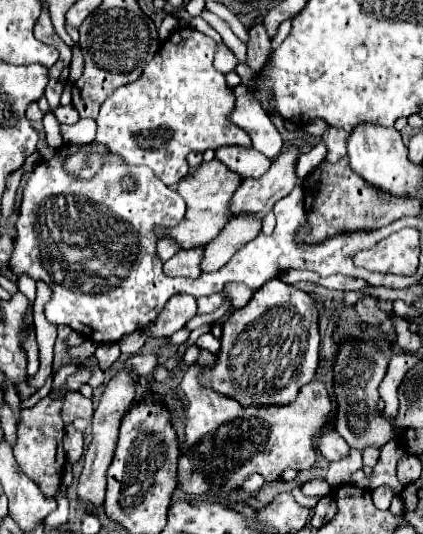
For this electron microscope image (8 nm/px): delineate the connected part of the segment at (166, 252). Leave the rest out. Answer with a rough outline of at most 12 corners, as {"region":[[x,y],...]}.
{"region":[[170,239],[158,241],[160,261],[166,263],[172,255],[178,253],[178,247]]}

